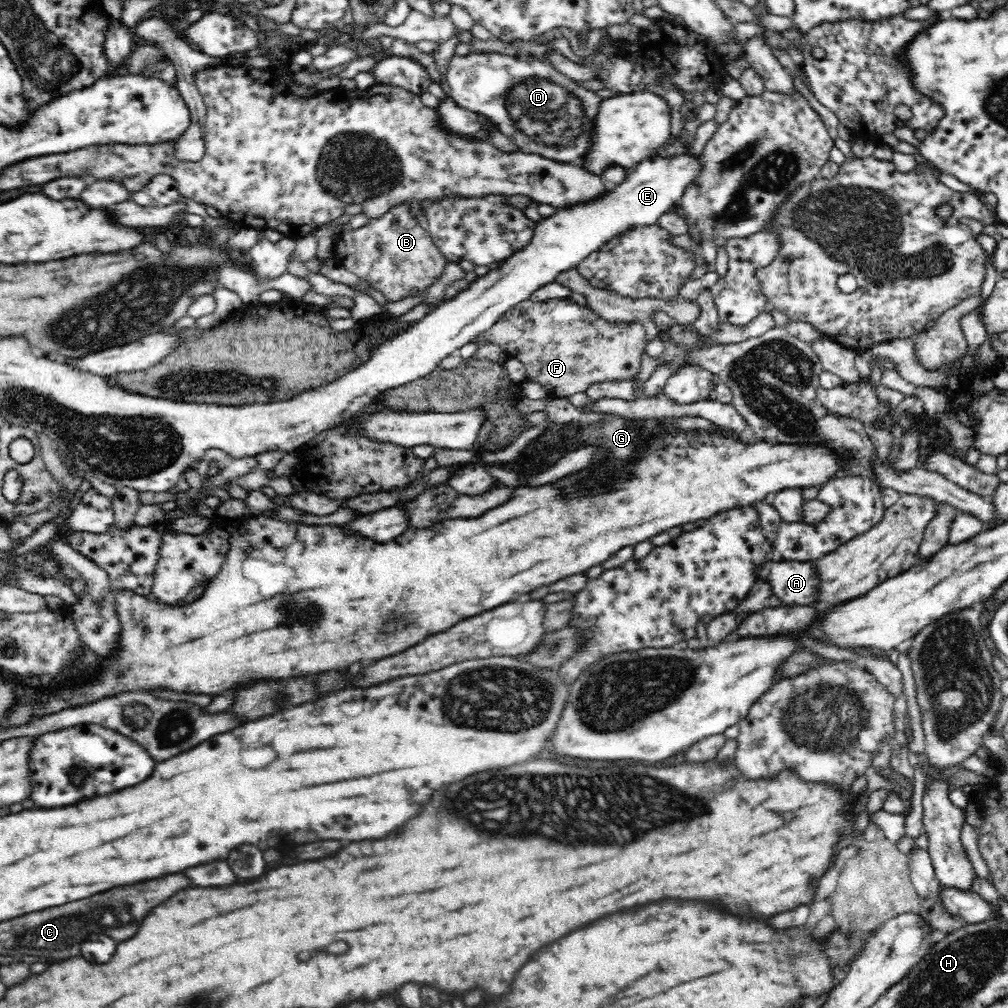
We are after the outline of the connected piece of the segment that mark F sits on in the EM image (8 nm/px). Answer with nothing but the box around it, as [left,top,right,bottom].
[477,298,646,397]

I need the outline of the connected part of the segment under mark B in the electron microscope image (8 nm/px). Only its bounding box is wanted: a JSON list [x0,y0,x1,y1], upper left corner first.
[339,203,448,302]

